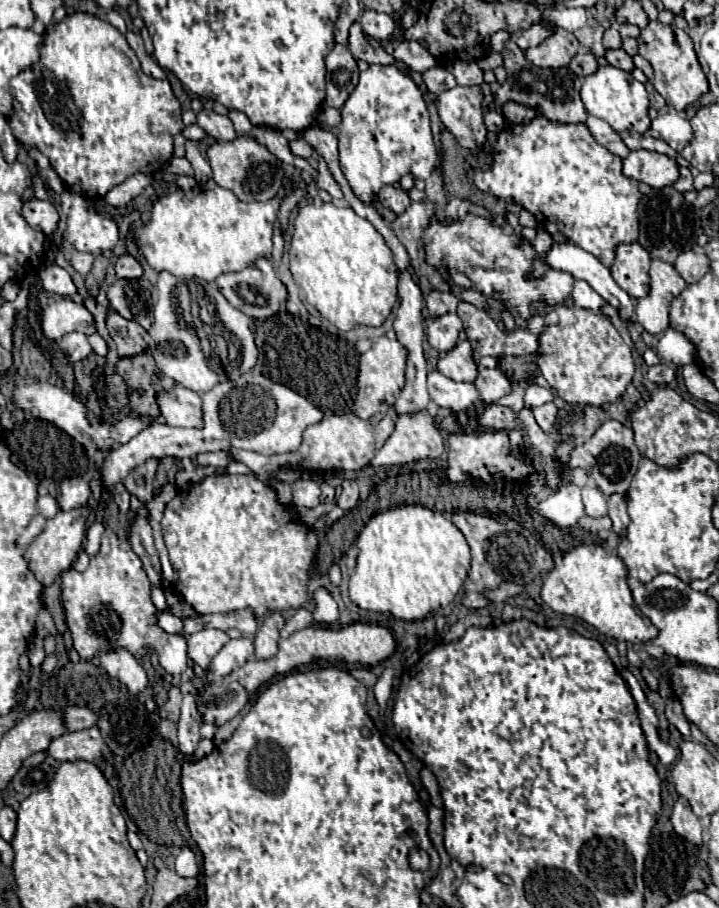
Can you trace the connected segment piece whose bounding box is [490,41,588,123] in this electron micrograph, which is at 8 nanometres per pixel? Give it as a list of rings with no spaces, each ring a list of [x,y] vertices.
[[[508,41],[506,49],[502,51],[504,55],[504,67],[506,67],[506,81],[498,85],[496,93],[490,95],[490,103],[496,107],[502,107],[504,103],[512,101],[518,105],[532,107],[540,117],[546,117],[548,121],[556,123],[584,123],[588,113],[584,109],[584,103],[580,99],[580,83],[578,77],[570,69],[542,69],[530,63],[524,55],[524,51],[514,43]]]

